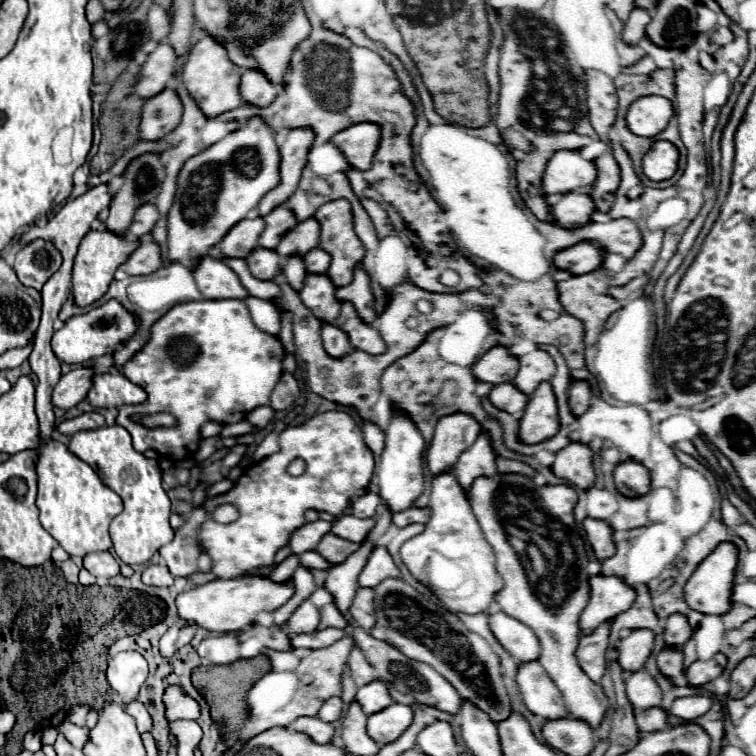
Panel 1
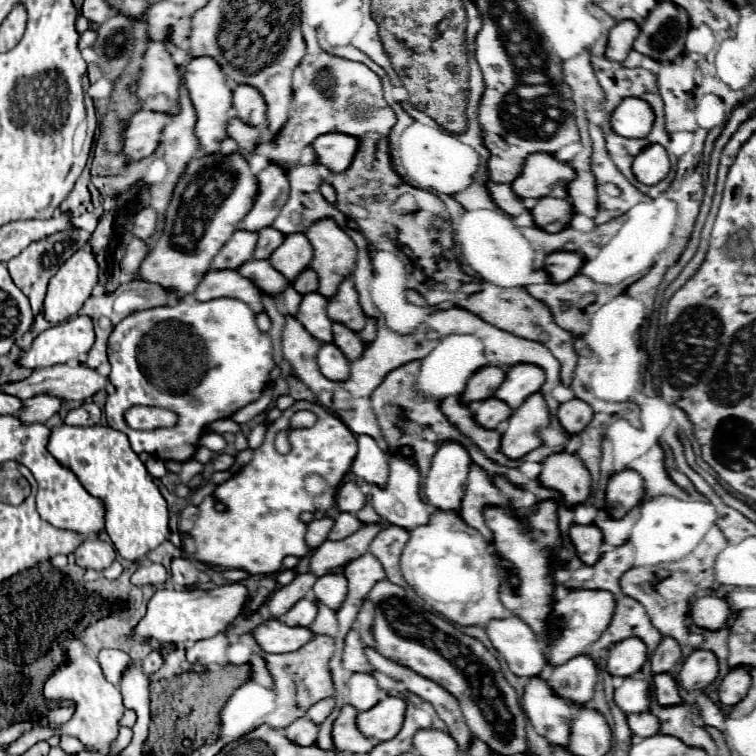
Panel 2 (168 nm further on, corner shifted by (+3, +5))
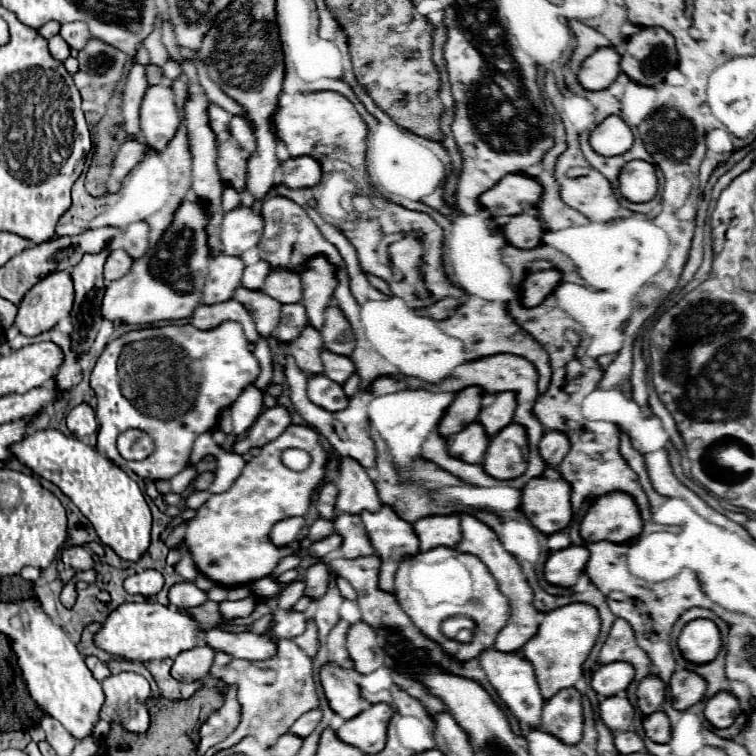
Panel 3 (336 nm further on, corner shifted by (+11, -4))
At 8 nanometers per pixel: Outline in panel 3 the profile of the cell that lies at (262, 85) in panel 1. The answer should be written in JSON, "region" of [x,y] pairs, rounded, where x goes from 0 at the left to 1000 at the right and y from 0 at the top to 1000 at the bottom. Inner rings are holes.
{"region":[[[308,152],[306,155],[306,163],[303,163],[303,171],[306,171],[306,179],[308,184],[316,189],[316,194],[327,202],[335,202],[340,189],[337,189],[337,181],[335,181],[335,173],[329,168],[329,160],[319,152]]]}

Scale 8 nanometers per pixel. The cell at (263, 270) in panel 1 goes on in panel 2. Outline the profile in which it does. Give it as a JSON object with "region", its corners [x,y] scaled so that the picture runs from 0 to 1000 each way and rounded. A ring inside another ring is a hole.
{"region":[[[329,344],[316,354],[316,360],[319,365],[335,370],[345,386],[356,386],[356,392],[369,392],[382,376],[377,365],[356,349],[356,344]]]}

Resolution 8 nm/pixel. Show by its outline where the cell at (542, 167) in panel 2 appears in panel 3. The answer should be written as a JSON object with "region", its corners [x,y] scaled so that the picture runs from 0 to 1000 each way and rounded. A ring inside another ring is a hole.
{"region":[[[673,229],[652,250],[636,258],[636,271],[652,287],[687,284],[697,271],[710,271],[716,255],[718,245],[710,237],[694,229]]]}

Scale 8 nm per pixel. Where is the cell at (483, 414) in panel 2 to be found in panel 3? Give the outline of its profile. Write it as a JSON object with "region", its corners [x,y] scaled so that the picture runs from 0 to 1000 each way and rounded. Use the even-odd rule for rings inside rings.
{"region":[[[634,557],[618,562],[604,575],[591,581],[594,599],[618,612],[636,612],[644,597],[644,586],[647,575],[642,573],[642,565]]]}

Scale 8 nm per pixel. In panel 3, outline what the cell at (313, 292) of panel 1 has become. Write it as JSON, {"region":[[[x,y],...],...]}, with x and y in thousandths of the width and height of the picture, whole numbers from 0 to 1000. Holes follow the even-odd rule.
{"region":[[[406,430],[398,438],[398,443],[382,456],[382,467],[390,472],[393,483],[411,493],[427,493],[427,483],[425,483],[425,472],[422,472],[425,462],[427,462],[425,443],[411,430]]]}

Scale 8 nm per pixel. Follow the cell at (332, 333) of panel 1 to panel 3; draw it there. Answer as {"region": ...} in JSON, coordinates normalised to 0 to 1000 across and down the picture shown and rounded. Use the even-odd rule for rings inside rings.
{"region":[[[414,496],[409,501],[406,522],[417,536],[422,536],[427,541],[435,541],[435,544],[456,541],[456,536],[462,533],[459,522],[454,520],[454,512],[446,509],[443,504],[438,504],[430,496]]]}

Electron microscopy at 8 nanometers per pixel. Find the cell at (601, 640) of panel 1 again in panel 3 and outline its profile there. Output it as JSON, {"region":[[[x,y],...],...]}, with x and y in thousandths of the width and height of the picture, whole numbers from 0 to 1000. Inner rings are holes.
{"region":[[[761,909],[742,911],[721,927],[716,962],[737,970],[747,983],[766,983],[771,975],[771,922]]]}

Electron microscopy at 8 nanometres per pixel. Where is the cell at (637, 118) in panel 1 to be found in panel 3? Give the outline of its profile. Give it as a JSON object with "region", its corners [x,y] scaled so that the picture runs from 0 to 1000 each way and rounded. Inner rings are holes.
{"region":[[[806,152],[795,165],[790,165],[779,181],[782,194],[800,208],[821,205],[837,194],[837,176],[832,165],[819,152]]]}

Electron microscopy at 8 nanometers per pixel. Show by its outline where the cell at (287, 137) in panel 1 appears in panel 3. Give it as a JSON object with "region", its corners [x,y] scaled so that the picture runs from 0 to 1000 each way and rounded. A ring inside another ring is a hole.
{"region":[[[311,274],[308,279],[295,284],[290,311],[295,335],[303,337],[321,337],[327,329],[337,327],[348,308],[348,287],[345,282],[337,282],[335,274]]]}

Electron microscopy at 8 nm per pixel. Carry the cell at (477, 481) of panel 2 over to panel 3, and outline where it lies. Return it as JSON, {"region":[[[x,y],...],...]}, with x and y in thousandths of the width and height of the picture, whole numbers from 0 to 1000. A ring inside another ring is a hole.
{"region":[[[610,679],[610,702],[612,702],[612,713],[604,718],[604,726],[610,726],[612,731],[631,734],[644,747],[644,753],[649,755],[649,761],[660,771],[663,784],[676,798],[673,821],[660,835],[657,848],[655,848],[655,858],[663,858],[663,861],[687,861],[687,858],[692,858],[694,848],[700,848],[700,843],[705,843],[710,837],[713,821],[716,821],[716,811],[705,803],[705,782],[702,782],[702,776],[700,776],[700,771],[697,771],[684,739],[676,731],[668,729],[665,718],[657,713],[655,702],[647,694],[636,692],[626,679]]]}

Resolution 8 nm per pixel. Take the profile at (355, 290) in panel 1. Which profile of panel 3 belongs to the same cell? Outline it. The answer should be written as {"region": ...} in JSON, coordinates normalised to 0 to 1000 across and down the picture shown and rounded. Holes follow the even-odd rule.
{"region":[[[443,403],[433,406],[433,411],[430,411],[430,430],[425,435],[425,446],[427,446],[430,462],[448,467],[448,470],[464,470],[464,464],[470,459],[467,435],[464,435],[459,419],[454,417],[454,411]]]}

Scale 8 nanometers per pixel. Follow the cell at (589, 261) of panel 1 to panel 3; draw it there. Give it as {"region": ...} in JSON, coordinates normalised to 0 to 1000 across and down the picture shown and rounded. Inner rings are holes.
{"region":[[[739,356],[697,361],[694,372],[689,374],[692,403],[713,403],[718,396],[724,396],[734,385],[734,380],[739,374],[742,374],[742,358]]]}

